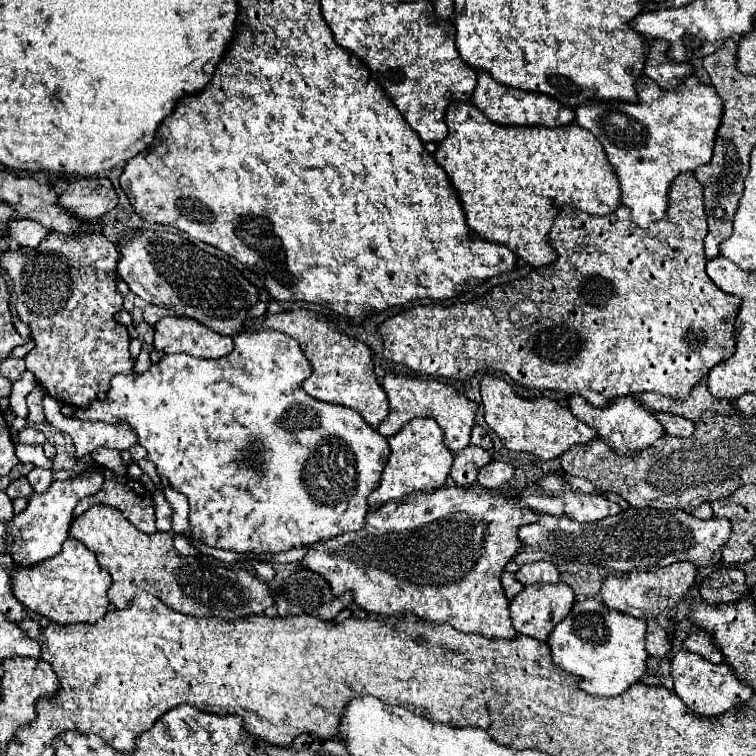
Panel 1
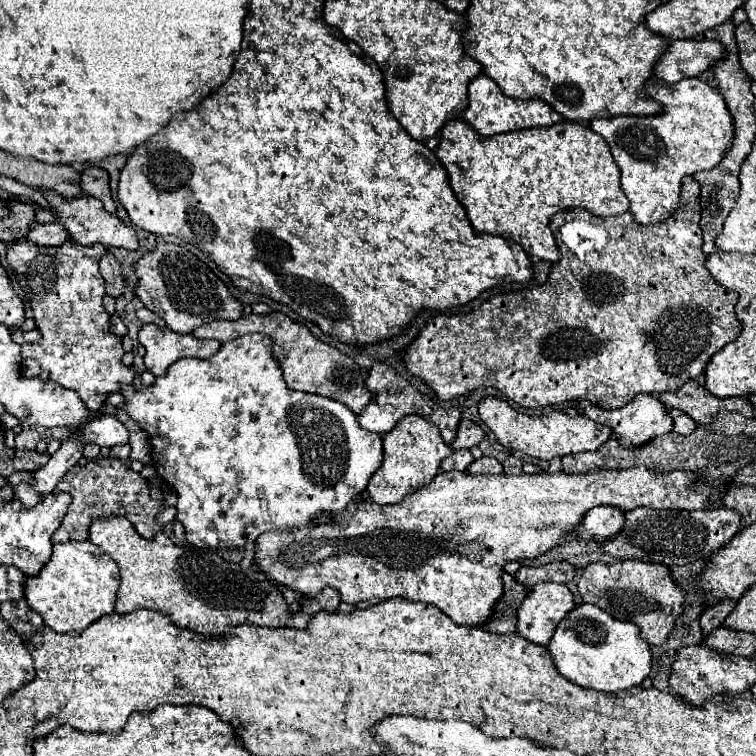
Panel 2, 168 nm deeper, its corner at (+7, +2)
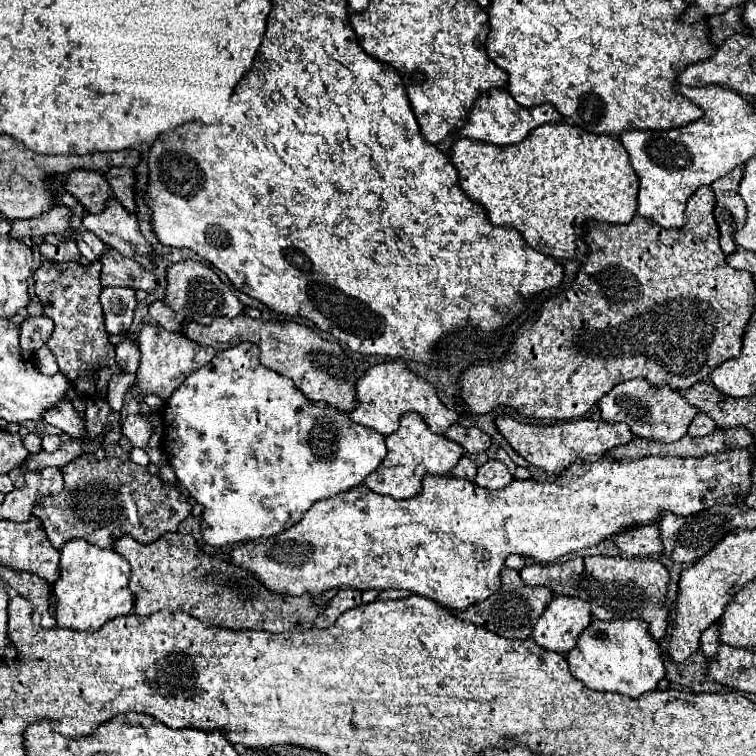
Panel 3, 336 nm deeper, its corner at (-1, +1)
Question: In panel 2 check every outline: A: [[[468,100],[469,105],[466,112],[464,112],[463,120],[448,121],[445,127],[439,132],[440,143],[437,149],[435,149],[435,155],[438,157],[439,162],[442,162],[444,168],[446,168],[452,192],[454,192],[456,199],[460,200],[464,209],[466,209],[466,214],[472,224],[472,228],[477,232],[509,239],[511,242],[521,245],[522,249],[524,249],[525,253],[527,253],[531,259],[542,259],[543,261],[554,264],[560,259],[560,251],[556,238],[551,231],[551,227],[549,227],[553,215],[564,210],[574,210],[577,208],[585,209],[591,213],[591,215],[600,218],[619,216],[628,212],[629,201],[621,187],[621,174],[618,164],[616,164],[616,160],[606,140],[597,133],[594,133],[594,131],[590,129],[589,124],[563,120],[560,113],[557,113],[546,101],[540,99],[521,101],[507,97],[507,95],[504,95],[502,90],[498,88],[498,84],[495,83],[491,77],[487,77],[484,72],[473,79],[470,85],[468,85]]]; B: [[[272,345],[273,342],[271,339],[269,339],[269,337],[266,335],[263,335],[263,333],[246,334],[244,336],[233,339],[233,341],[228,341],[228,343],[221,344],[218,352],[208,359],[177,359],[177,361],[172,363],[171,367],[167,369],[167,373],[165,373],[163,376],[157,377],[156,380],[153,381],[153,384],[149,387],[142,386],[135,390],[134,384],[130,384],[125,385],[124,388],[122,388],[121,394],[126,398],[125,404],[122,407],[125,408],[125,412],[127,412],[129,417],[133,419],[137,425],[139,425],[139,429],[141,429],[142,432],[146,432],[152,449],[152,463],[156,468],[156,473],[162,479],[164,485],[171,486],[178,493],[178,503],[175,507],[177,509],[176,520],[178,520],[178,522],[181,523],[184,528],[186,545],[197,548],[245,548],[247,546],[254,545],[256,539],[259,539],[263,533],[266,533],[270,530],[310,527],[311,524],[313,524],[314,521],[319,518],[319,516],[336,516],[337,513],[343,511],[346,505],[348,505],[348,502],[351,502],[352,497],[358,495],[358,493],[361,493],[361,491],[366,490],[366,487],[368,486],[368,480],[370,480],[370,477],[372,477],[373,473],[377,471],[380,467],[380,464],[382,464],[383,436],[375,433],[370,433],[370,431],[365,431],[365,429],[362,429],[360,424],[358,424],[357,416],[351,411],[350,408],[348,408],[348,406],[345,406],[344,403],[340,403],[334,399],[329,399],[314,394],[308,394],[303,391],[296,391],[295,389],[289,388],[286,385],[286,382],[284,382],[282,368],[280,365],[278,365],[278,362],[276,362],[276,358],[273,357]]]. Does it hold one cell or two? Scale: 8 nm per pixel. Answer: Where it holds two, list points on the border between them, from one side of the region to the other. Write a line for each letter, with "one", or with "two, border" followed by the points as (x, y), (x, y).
A: two, border (462, 120), (482, 136), (531, 126), (548, 126), (562, 120)
B: one

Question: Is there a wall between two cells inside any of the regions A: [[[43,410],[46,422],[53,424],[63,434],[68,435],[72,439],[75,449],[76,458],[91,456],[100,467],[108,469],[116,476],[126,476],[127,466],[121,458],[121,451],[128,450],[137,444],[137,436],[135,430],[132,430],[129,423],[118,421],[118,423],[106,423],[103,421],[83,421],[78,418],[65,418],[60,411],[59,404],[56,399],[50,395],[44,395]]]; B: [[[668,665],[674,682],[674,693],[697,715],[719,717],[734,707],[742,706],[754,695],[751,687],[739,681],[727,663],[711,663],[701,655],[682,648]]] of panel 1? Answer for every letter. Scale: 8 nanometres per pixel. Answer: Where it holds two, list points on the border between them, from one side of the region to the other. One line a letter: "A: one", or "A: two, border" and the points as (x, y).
A: two, border (120, 451), (116, 448), (99, 446), (90, 455)
B: one

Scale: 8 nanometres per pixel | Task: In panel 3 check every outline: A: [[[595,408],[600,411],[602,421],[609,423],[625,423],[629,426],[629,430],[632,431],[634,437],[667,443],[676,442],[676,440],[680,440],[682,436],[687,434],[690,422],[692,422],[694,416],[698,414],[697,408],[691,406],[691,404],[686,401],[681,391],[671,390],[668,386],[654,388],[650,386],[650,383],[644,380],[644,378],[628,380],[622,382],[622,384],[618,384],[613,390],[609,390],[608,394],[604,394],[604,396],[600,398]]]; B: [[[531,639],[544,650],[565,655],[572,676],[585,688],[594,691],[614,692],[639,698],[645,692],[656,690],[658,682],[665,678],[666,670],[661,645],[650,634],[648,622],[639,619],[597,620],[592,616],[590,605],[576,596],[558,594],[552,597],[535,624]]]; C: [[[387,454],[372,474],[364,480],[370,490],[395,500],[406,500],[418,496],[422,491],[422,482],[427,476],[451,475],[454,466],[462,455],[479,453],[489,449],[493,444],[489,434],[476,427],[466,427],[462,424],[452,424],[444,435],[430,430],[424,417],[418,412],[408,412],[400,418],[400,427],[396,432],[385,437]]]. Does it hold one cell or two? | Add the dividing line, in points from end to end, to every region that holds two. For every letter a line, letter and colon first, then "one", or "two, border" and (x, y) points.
A: one
B: two, border (592, 616), (589, 624), (578, 635), (575, 644), (565, 655)
C: two, border (443, 435), (455, 441), (466, 453)

